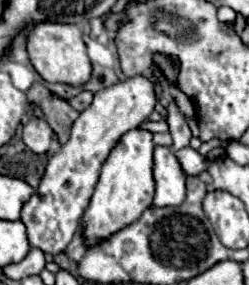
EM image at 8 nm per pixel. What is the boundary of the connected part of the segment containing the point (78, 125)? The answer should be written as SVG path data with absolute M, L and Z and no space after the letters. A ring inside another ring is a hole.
M129 78L125 82L117 82L93 96L91 106L85 108L73 122L67 144L63 144L61 150L49 158L37 192L27 204L23 204L21 222L27 228L27 238L33 248L53 256L67 248L79 228L81 214L89 204L89 194L93 194L93 186L97 184L101 166L109 152L117 146L125 132L137 128L149 118L155 102L155 88L147 78Z

